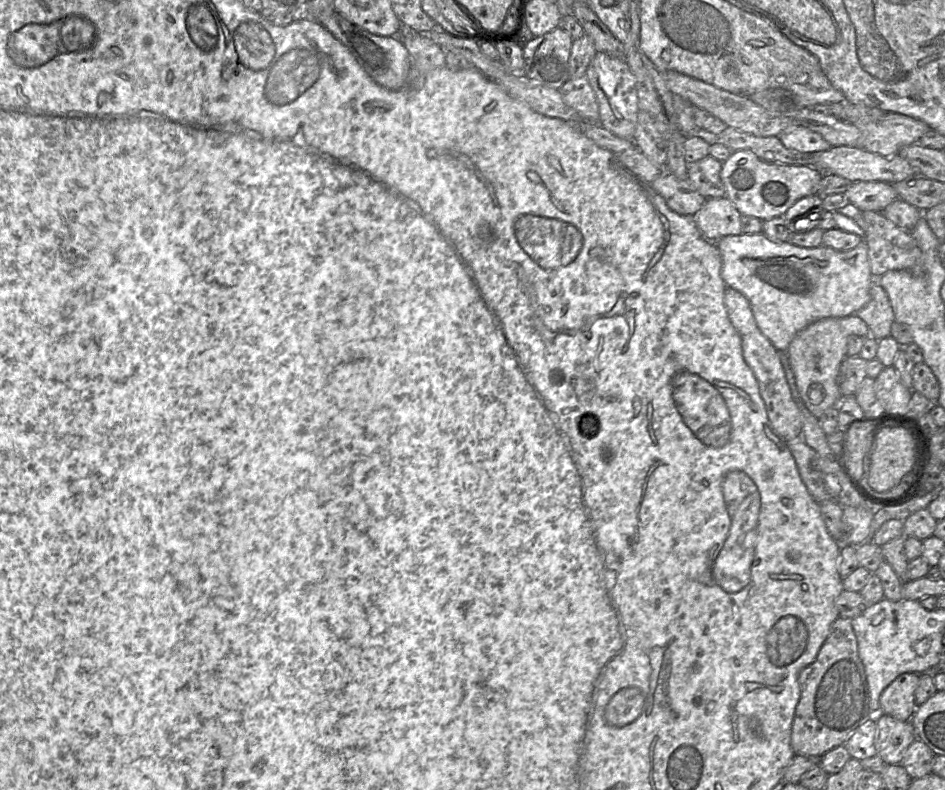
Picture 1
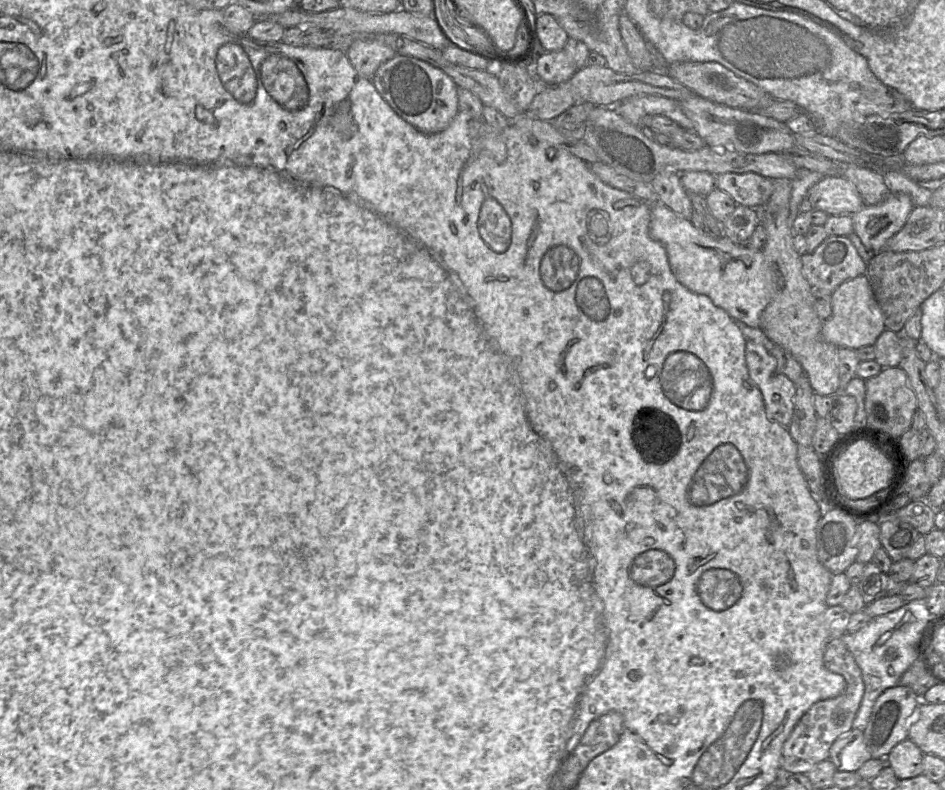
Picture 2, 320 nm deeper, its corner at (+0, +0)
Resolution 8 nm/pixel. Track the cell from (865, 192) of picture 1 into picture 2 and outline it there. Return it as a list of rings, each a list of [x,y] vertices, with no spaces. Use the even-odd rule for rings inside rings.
[[[840,175],[824,176],[807,192],[812,209],[828,215],[853,215],[863,206],[863,201],[854,187]]]

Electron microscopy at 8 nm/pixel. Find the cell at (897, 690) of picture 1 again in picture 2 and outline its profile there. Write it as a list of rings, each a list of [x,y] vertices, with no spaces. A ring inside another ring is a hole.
[[[897,685],[886,689],[876,700],[869,721],[863,731],[871,758],[886,760],[898,743],[908,738],[909,727],[922,699],[908,687]]]

